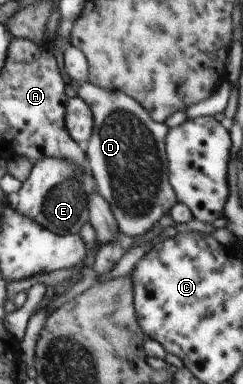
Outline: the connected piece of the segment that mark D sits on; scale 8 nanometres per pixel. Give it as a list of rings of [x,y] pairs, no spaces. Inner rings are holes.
[[[85,82],[78,86],[77,93],[78,97],[88,103],[93,114],[92,136],[85,153],[97,184],[97,192],[109,204],[121,232],[130,238],[140,237],[156,226],[160,218],[170,212],[178,201],[169,181],[169,164],[165,145],[169,128],[165,122],[156,122],[139,102],[120,91],[109,91]]]

